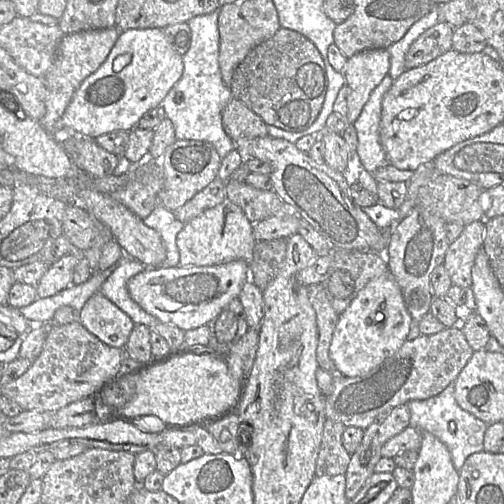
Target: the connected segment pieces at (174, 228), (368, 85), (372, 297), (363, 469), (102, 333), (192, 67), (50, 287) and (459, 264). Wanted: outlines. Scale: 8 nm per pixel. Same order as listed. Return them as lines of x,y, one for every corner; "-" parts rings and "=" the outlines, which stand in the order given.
157,204
150,215
142,220
146,226
156,230
160,234
164,243
166,259
160,267
179,266
180,254
176,239
184,224
175,217
174,212
160,204
=
385,48
362,51
347,59
341,72
350,88
346,114
349,124
358,118
371,92
389,73
389,69
390,54
=
392,275
370,280
338,317
329,356
336,373
345,377
366,374
395,353
407,340
412,318
406,306
401,305
400,287
=
407,404
400,405
377,419
364,431
361,444
354,453
345,475
346,498
351,500
375,473
374,467
382,457
383,445
410,426
410,411
=
101,292
93,295
79,314
80,323
103,343
125,347
135,323
=
220,7
213,13
195,16
187,22
192,39
188,51
182,55
183,73
162,100
160,107
166,118
173,123
177,140
209,142
222,158
235,149
235,144
225,132
221,119
221,111
233,97
222,80
219,68
219,13
=
76,251
52,263
36,285
38,298
52,296
72,284
74,269
84,251
=
484,219
471,222
465,225
458,238
449,244
443,264
452,285
471,288
472,267
477,253
483,248
484,232

